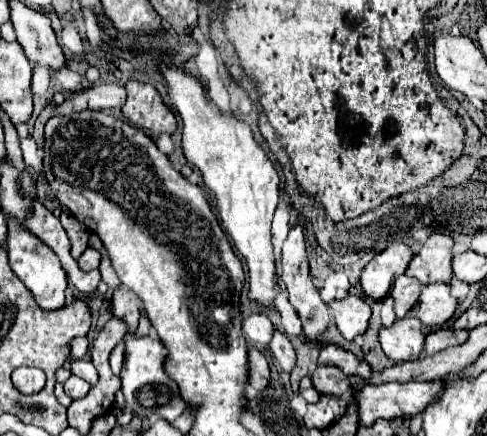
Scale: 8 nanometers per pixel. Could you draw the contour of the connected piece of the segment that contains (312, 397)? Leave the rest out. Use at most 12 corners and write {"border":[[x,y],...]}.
{"border":[[310,377],[300,381],[300,395],[316,403],[320,393],[312,387]]}

